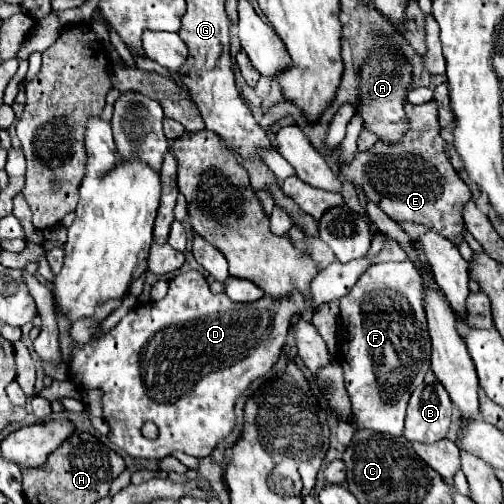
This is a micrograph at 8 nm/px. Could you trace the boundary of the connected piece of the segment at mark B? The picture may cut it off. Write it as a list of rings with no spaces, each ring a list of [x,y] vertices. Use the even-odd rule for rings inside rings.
[[[429,370],[423,384],[411,394],[403,436],[407,440],[429,444],[447,436],[451,420],[453,402],[443,384]]]

